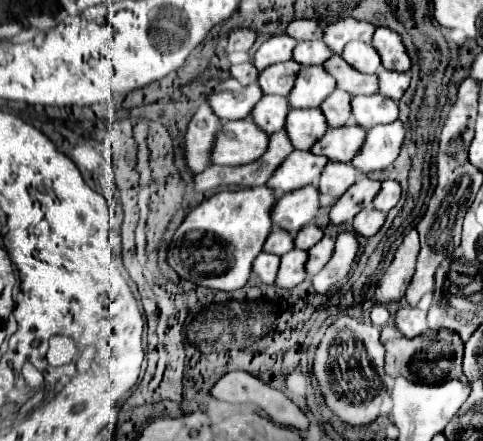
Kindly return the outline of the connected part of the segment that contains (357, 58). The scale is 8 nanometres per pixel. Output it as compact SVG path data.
M350 42L344 48L342 58L346 58L354 70L362 70L362 74L374 74L380 68L380 56L370 44L364 42Z

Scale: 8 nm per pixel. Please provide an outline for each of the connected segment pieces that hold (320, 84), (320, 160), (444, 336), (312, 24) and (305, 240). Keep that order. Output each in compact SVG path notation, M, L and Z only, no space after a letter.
M304 66L288 94L290 108L318 108L336 88L336 82L322 66Z
M294 150L286 162L282 162L282 166L278 166L278 170L274 170L274 174L270 176L268 186L278 194L286 194L292 190L298 190L302 186L314 184L320 178L322 168L326 166L328 158L324 156L316 156L312 152L302 152L302 150Z
M386 326L382 336L382 344L386 346L386 374L388 376L404 376L414 382L446 382L446 378L462 378L462 354L464 354L464 344L458 338L458 334L452 332L436 332L430 338L416 336L416 338L406 338L400 332L394 332L394 326Z
M294 20L288 24L286 34L294 40L320 40L322 38L322 26L316 20Z
M314 224L304 226L296 236L294 236L294 246L300 250L308 250L310 246L314 246L318 240L322 238L322 230Z

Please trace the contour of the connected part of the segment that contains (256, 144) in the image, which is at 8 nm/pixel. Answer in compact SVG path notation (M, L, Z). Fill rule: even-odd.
M250 118L224 122L210 150L210 162L228 166L250 164L264 154L266 144L268 134L256 128L256 124Z

